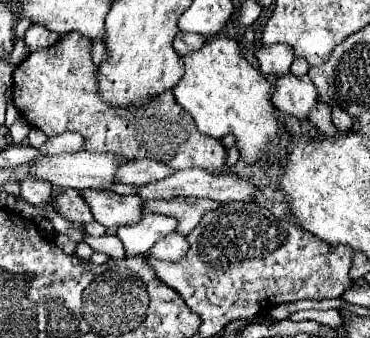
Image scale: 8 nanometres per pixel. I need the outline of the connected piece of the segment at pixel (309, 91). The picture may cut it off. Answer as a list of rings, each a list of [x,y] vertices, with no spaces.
[[[288,74],[288,78],[276,78],[272,102],[286,116],[310,120],[310,110],[320,102],[320,96],[308,76],[296,78]]]

